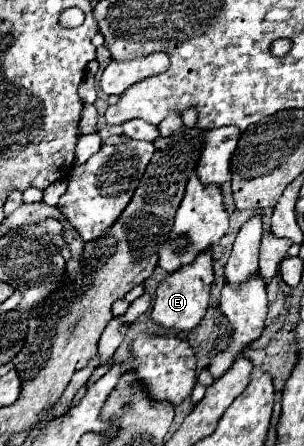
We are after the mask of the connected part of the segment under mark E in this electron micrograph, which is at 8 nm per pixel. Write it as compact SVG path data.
M200 255L196 263L190 263L188 267L180 267L178 271L170 273L156 291L154 307L152 307L152 321L160 327L172 327L174 331L190 331L194 329L208 307L208 291L212 285L212 259L210 255Z

